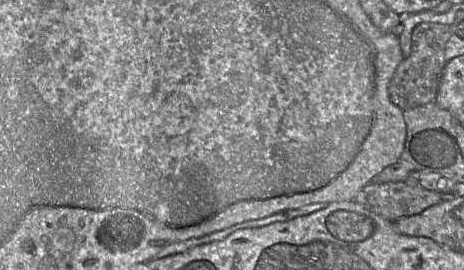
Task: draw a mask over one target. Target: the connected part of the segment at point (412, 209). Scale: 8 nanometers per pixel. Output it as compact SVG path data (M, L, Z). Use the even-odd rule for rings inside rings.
M405 181L367 184L356 196L355 200L368 210L395 223L402 217L420 214L427 208L442 201L441 194L418 186L410 186Z

